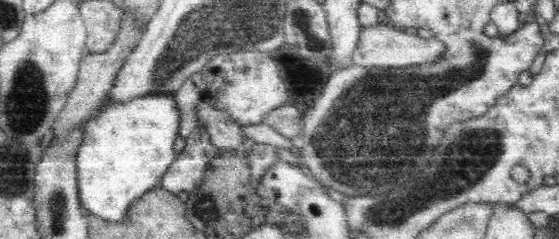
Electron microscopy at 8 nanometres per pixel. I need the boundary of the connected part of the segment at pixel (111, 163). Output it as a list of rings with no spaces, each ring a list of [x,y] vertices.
[[[148,96],[130,103],[107,107],[98,119],[92,120],[77,149],[76,187],[79,211],[83,219],[88,216],[113,223],[126,223],[134,201],[159,185],[160,177],[174,159],[173,142],[179,131],[175,101],[168,96]]]

